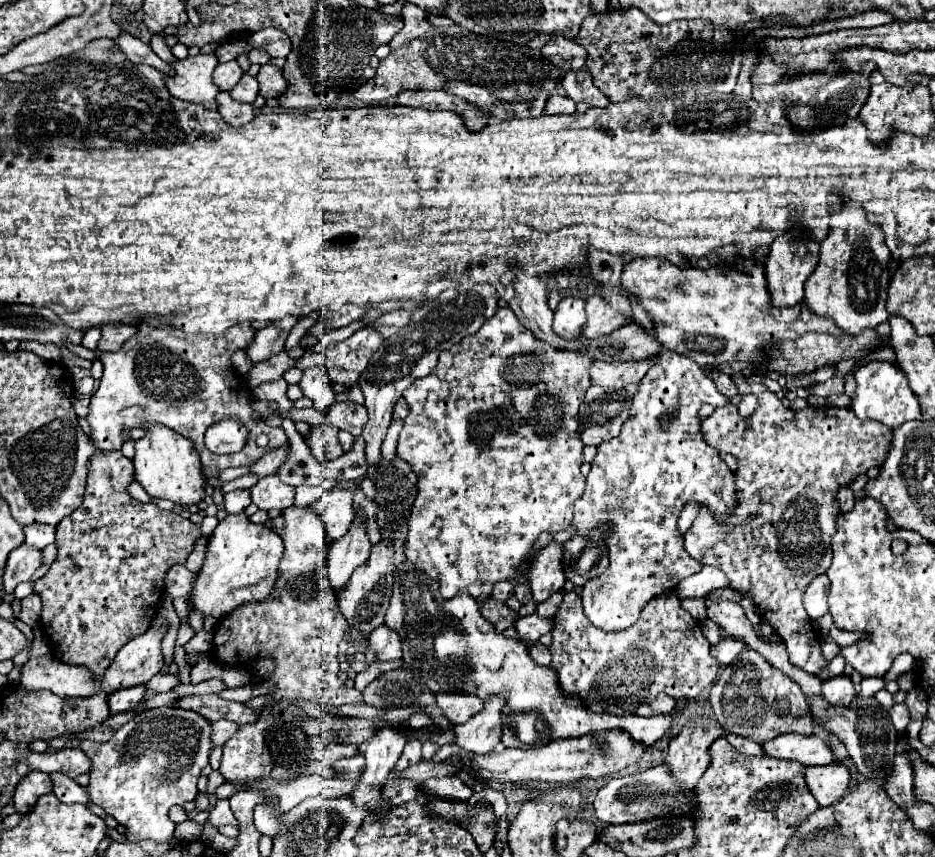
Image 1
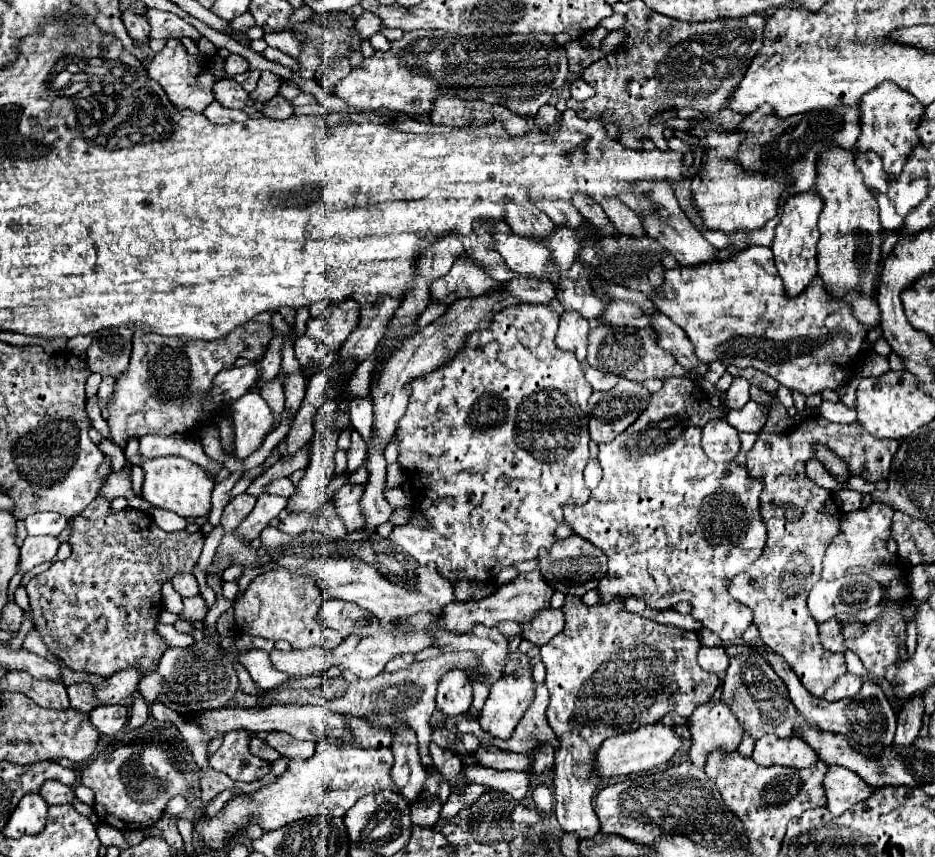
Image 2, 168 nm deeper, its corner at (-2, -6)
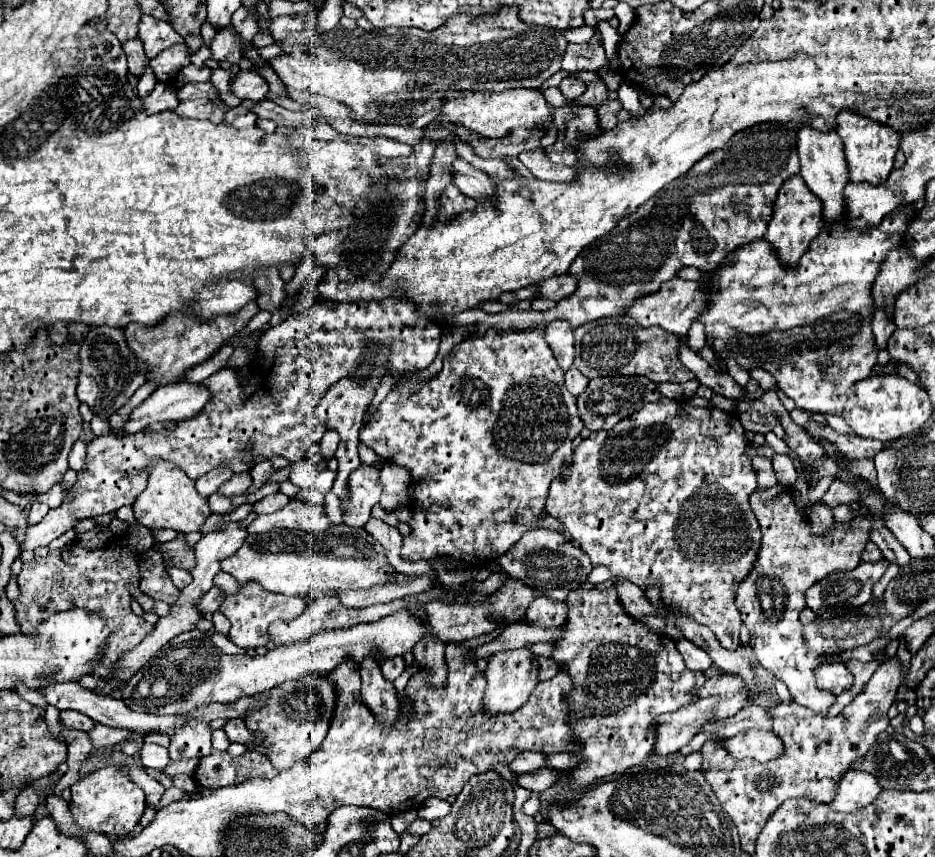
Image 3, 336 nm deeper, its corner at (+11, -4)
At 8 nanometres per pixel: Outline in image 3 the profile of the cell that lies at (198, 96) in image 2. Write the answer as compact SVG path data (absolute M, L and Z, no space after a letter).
M158 82L156 88L152 90L152 94L144 98L144 110L148 114L156 114L156 112L164 112L164 110L174 110L178 106L176 90L178 88L172 82Z

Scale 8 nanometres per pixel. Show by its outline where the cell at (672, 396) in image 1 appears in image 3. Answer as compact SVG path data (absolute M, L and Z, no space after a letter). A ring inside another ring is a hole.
M660 398L658 404L646 404L630 420L620 420L612 430L592 432L586 440L582 440L582 444L574 448L572 462L562 468L564 482L560 482L558 486L554 486L552 482L548 498L546 498L546 510L550 516L566 524L572 540L578 542L578 546L590 556L592 566L600 566L600 564L608 566L614 576L626 578L634 582L636 586L640 586L642 590L646 590L648 586L660 586L666 606L678 608L678 612L694 618L698 624L708 626L724 648L736 650L740 646L740 626L742 626L742 620L738 620L738 608L734 604L736 586L740 586L740 582L752 570L756 562L756 554L760 550L760 538L762 538L758 520L748 502L752 490L756 490L756 470L752 468L752 458L748 458L748 446L750 446L750 440L746 438L746 432L736 416L724 414L716 408L694 408L692 404L682 404L678 400ZM702 440L710 442L714 450L702 450Z

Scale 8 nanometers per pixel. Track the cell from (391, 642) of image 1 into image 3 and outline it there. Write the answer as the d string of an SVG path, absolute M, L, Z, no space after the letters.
M388 658L382 662L382 674L384 678L388 678L390 682L394 682L406 668L406 662L404 658Z

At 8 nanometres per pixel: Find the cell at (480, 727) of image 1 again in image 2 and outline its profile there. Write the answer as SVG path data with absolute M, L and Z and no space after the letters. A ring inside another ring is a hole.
M519 650L513 652L513 654L509 656L509 662L505 664L505 670L507 670L509 676L497 680L497 682L491 686L489 698L487 698L481 714L479 714L481 730L487 732L489 738L509 740L511 734L513 734L513 730L515 730L515 726L519 724L521 716L525 714L525 710L529 708L529 704L533 702L533 686L535 686L535 682L533 682L533 678L531 678L531 664L529 664L529 662L531 662L531 660L529 660L523 652L519 652ZM519 670L523 670L523 672L519 672ZM511 674L517 674L517 678L511 676Z

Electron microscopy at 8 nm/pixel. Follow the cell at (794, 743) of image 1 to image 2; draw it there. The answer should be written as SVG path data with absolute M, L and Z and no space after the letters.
M763 736L755 742L755 750L751 756L761 766L789 766L789 768L807 768L819 760L817 752L805 744L799 736L791 738L777 738L777 736Z

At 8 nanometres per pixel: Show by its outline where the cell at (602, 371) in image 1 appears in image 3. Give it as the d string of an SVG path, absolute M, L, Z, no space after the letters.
M572 366L568 372L566 372L566 390L572 394L572 396L578 396L584 392L588 384L588 378L584 374L580 374L580 370L576 366Z

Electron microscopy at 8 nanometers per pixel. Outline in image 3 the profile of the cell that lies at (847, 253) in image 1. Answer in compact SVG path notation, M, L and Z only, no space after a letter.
M810 120L802 122L798 128L796 152L800 158L800 174L806 186L824 202L824 220L832 224L844 216L844 196L842 190L848 184L848 168L844 162L844 146L836 132L820 132L812 128Z

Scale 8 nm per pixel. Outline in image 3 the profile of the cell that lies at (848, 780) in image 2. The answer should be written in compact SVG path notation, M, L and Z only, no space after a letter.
M848 770L840 780L836 798L830 802L830 806L836 812L856 812L858 808L864 808L876 800L880 790L882 788L872 774L862 770Z

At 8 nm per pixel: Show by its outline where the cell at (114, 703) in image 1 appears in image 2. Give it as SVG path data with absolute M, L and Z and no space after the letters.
M97 706L89 714L91 722L97 726L97 730L105 736L115 736L123 730L123 726L129 720L129 708L127 706Z

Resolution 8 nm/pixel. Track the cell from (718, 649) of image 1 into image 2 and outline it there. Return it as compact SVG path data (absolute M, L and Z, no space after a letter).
M703 646L699 650L699 664L707 672L723 674L725 668L729 668L729 656L725 652L725 646Z

